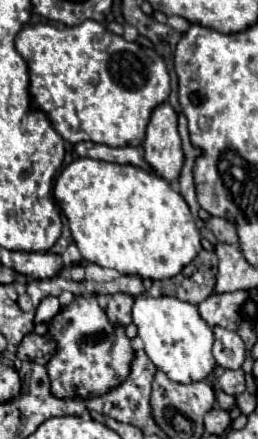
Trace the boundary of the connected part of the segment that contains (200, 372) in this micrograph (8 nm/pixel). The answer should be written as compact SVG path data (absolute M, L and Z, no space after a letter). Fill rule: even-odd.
M170 296L160 298L136 298L132 308L134 324L138 326L138 336L144 342L144 350L148 358L162 370L172 382L192 384L206 380L214 368L216 360L212 358L212 328L200 316L194 304L186 304L182 300L174 300Z

